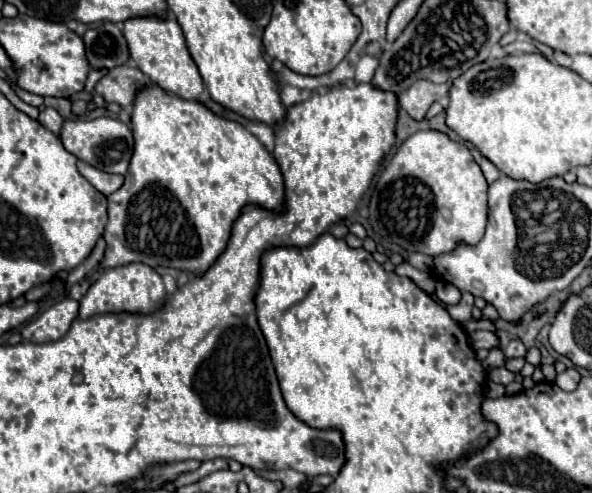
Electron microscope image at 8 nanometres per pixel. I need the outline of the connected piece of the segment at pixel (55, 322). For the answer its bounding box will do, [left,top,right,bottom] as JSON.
[20,299,78,343]

